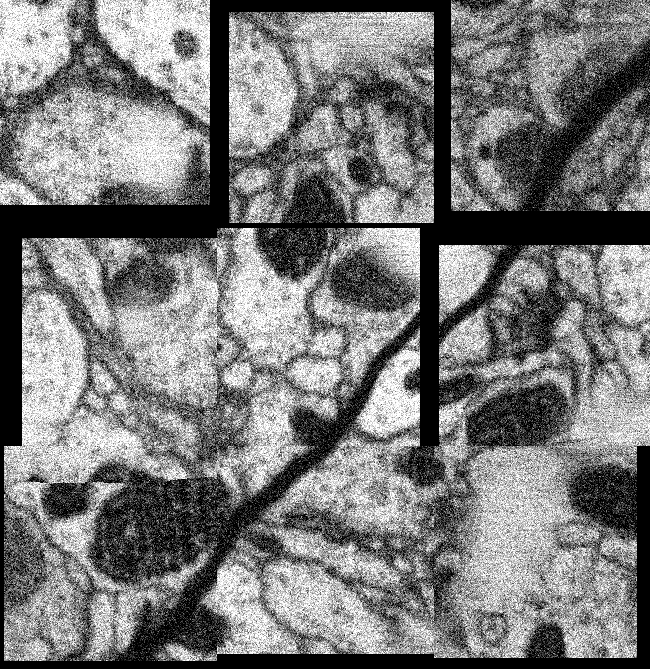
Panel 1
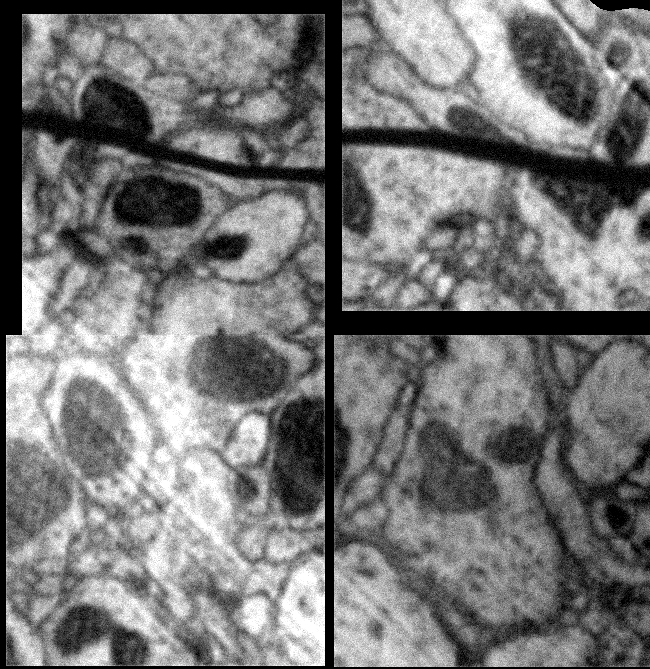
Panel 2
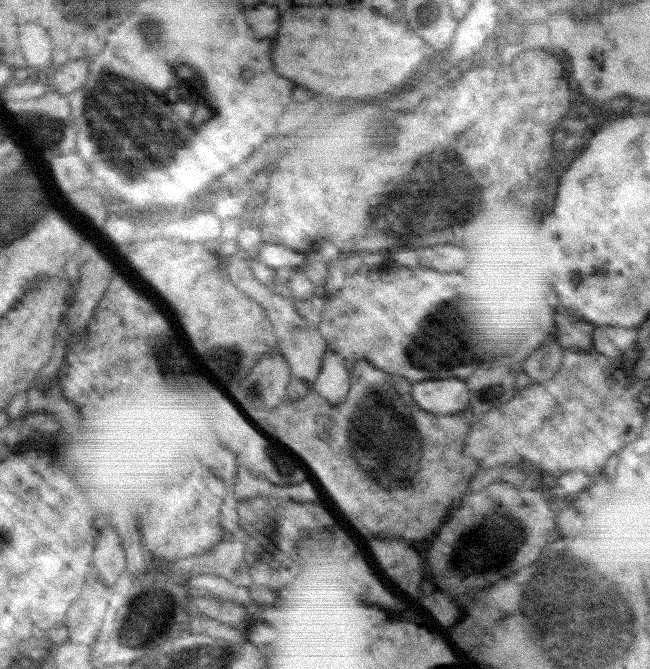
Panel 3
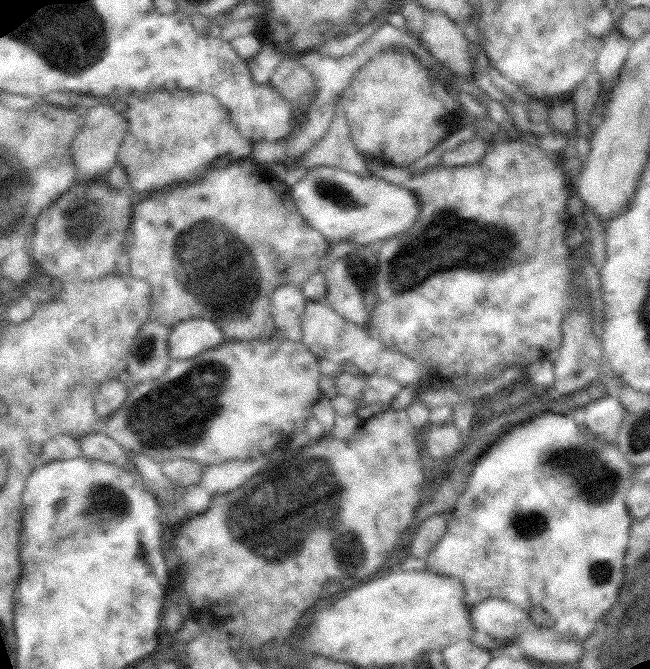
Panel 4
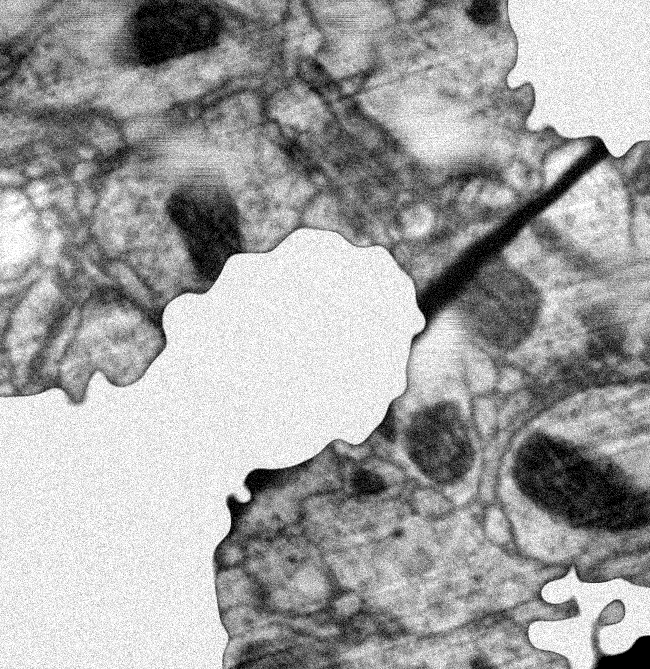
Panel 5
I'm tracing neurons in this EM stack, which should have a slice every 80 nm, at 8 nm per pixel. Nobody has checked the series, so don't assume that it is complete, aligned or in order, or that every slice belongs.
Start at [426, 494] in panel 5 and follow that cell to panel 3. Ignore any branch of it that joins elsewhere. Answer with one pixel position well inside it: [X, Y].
[542, 365]

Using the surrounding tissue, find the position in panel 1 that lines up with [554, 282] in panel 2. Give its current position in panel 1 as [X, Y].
[141, 427]

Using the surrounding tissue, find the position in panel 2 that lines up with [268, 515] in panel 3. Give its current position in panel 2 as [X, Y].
[182, 214]

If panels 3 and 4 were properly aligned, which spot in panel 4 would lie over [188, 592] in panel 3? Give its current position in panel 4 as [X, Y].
[358, 27]

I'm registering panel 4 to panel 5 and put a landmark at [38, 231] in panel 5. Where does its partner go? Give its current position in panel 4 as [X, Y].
[529, 88]

